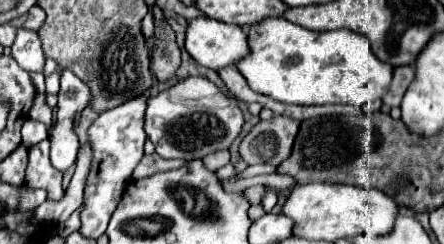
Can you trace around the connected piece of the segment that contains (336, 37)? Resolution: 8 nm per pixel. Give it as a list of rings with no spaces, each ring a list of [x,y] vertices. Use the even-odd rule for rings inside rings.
[[[269,18],[269,22],[259,22],[259,26],[251,26],[247,34],[249,54],[239,60],[235,66],[245,76],[251,90],[271,96],[285,104],[353,104],[363,106],[369,100],[381,98],[389,86],[393,68],[385,62],[379,62],[375,58],[371,44],[361,34],[355,34],[351,30],[331,30],[331,32],[315,32],[307,30],[299,24],[287,22],[285,18]]]

